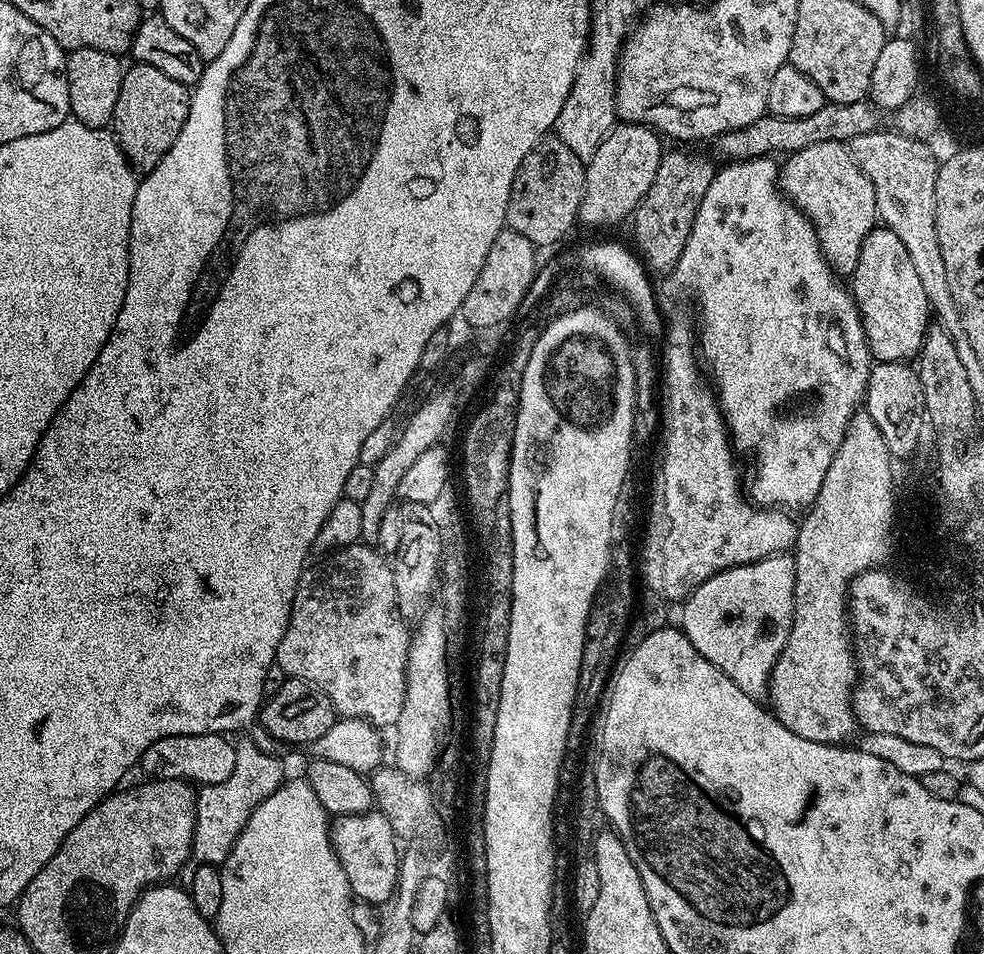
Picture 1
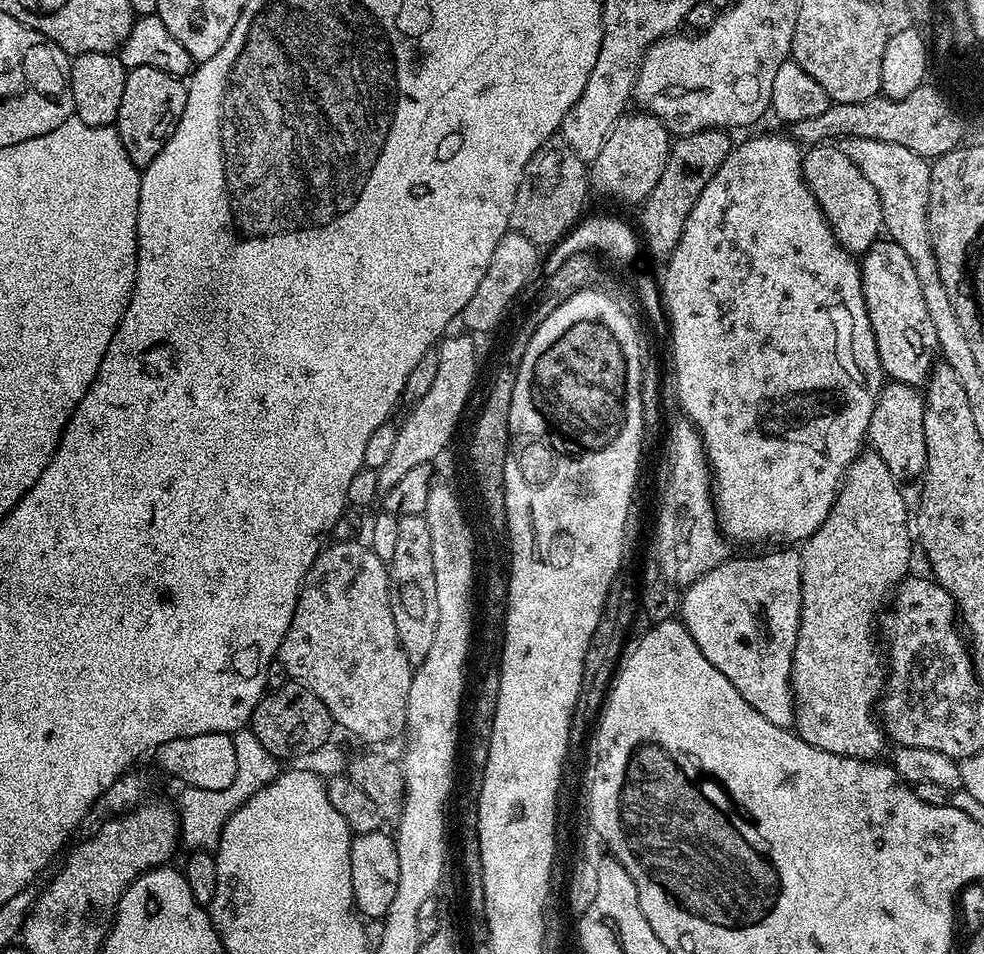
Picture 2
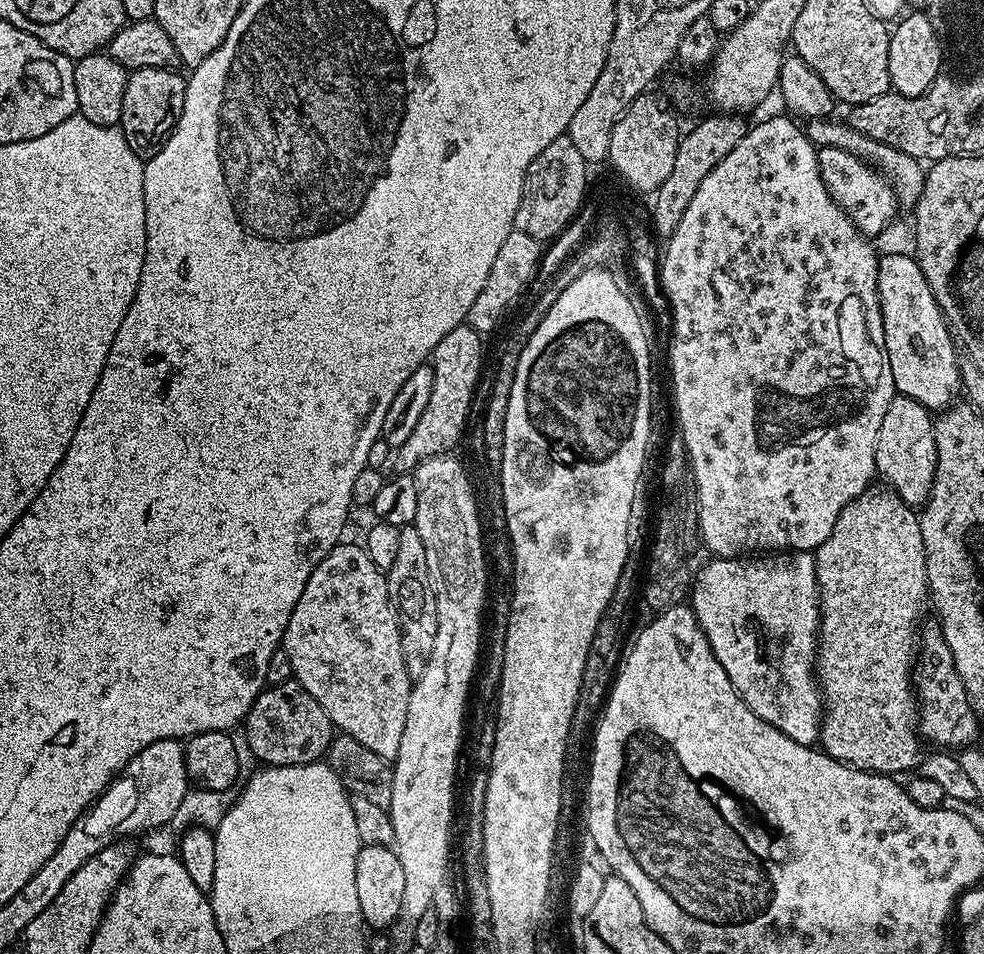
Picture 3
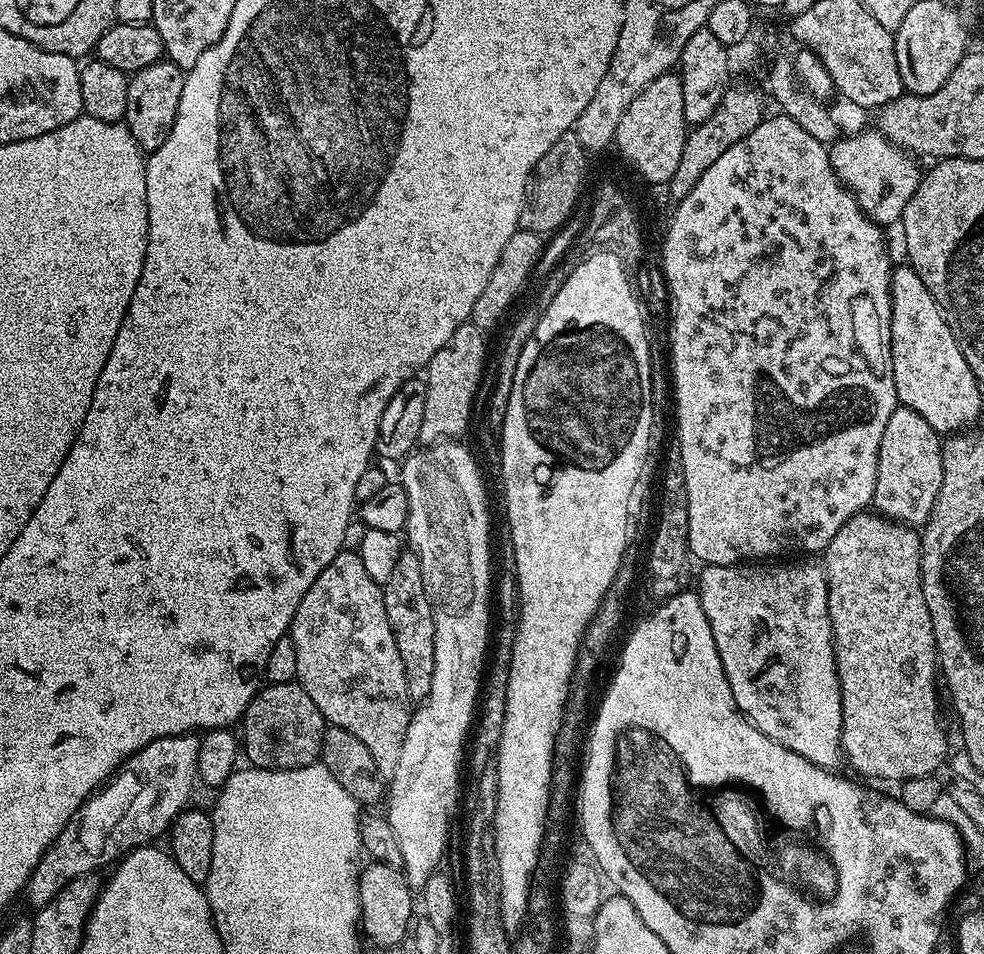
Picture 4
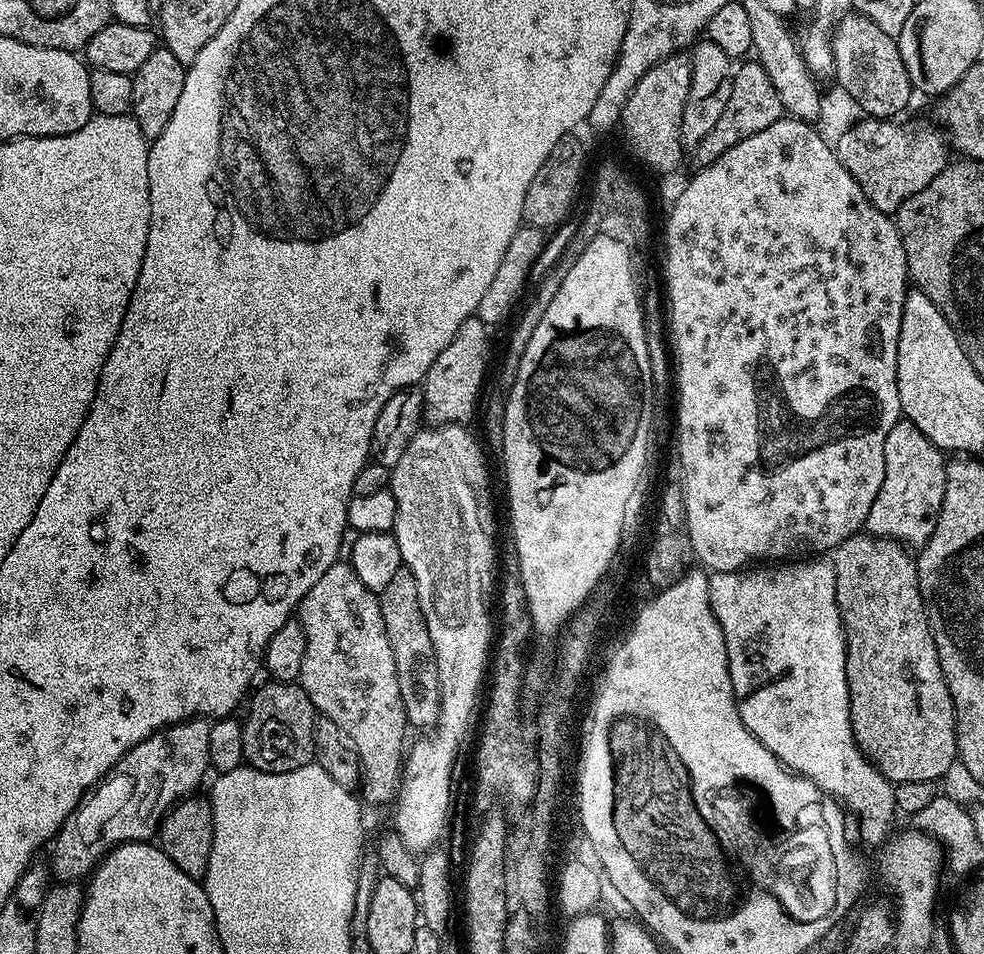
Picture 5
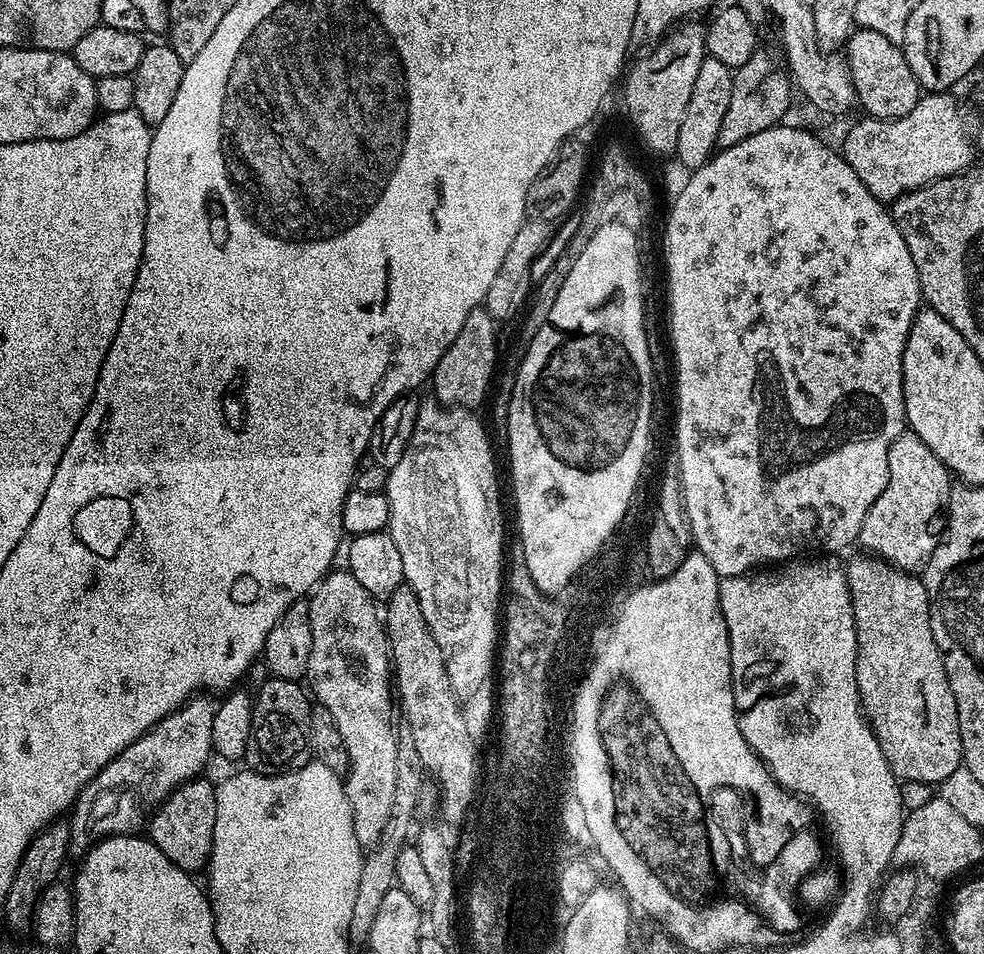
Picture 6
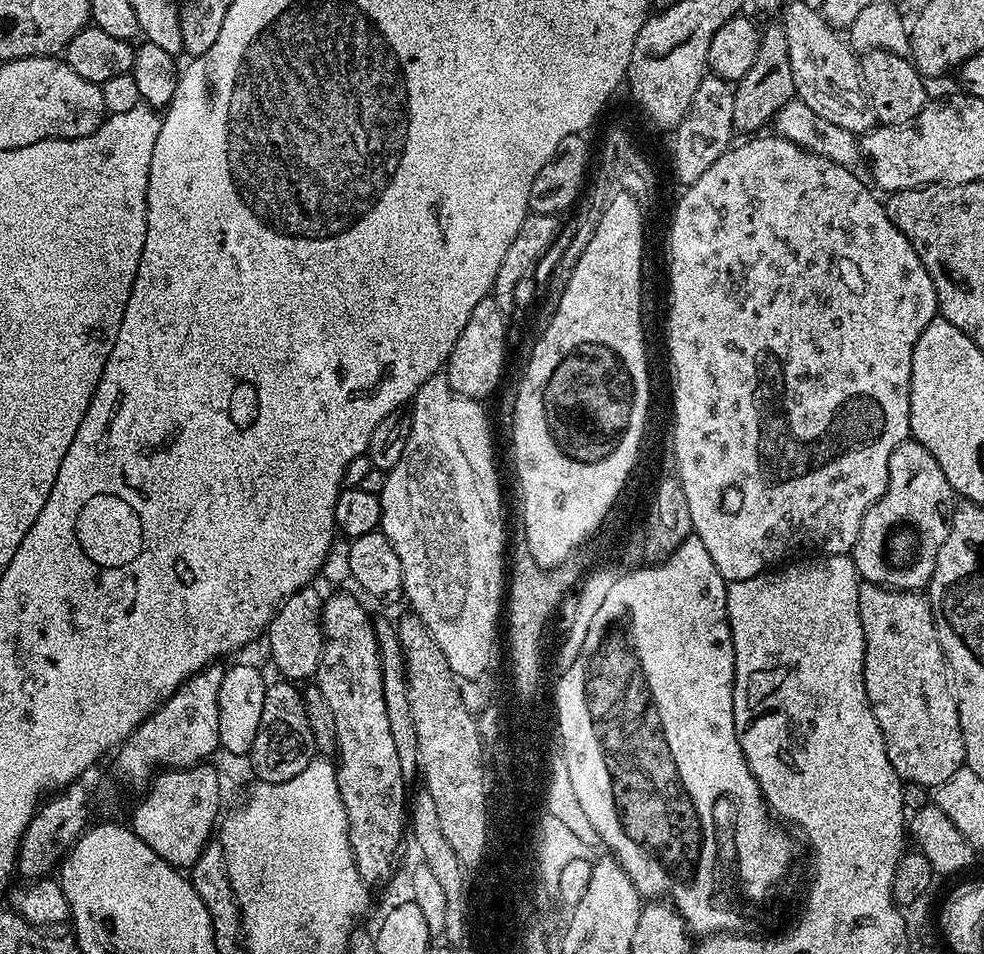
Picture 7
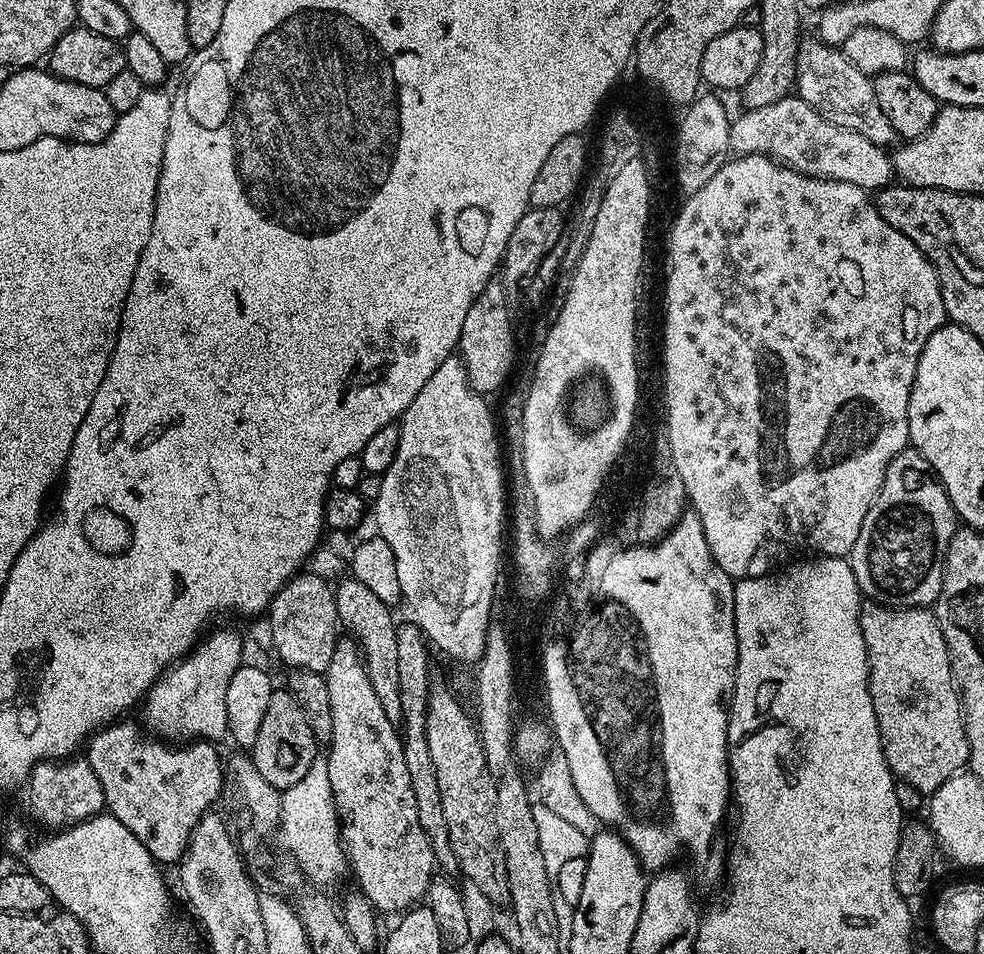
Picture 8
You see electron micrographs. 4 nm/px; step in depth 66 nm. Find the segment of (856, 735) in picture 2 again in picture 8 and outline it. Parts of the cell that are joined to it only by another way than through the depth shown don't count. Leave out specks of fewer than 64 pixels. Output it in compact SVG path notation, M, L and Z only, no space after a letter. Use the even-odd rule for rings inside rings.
M864 602L860 606L862 638L868 651L868 685L874 702L874 714L880 727L880 742L893 776L931 794L956 772L965 771L968 762L968 739L960 694L952 675L946 638L935 611L928 608L887 608L885 604Z

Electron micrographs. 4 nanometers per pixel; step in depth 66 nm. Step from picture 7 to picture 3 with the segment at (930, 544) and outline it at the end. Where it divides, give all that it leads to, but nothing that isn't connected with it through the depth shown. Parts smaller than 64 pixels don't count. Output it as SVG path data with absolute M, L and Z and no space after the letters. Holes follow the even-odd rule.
M897 394L886 406L882 427L876 443L876 470L881 480L902 502L909 506L922 506L928 501L932 479L936 473L936 447L932 425L934 416L914 398Z

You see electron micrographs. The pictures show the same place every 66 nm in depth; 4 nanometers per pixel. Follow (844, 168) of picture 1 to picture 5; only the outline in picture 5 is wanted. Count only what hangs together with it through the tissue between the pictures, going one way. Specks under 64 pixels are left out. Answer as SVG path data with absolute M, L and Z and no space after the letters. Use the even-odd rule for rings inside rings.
M865 118L842 135L834 145L838 154L838 162L850 170L850 174L862 186L862 194L870 203L883 212L894 214L914 194L918 194L950 163L949 145L943 131L931 128L928 124L896 124L892 118Z

